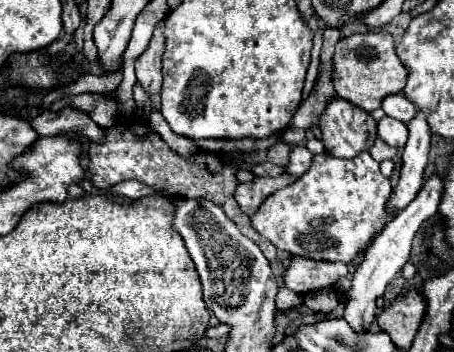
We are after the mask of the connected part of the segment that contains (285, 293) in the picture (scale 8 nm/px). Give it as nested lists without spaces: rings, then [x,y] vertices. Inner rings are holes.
[[[285,287],[279,289],[275,301],[278,310],[291,309],[303,303],[301,295]]]

